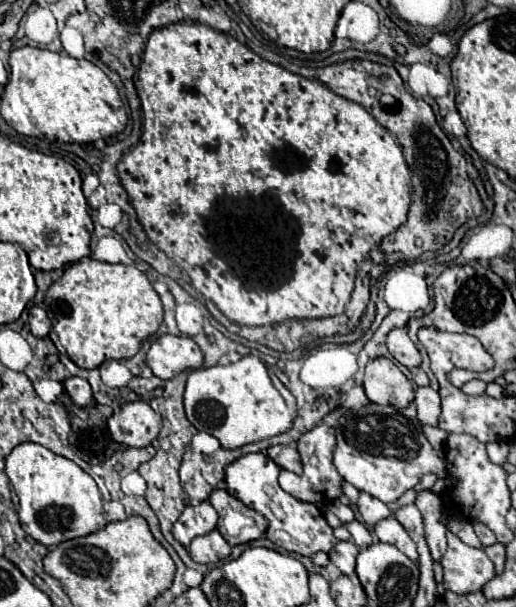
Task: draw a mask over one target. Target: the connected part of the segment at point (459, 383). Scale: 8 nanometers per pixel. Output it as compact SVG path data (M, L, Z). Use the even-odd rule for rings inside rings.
M453 369L453 371L447 375L447 379L449 379L455 387L459 387L459 389L468 381L478 379L477 377L478 375L473 375L473 371L467 371L467 369Z

